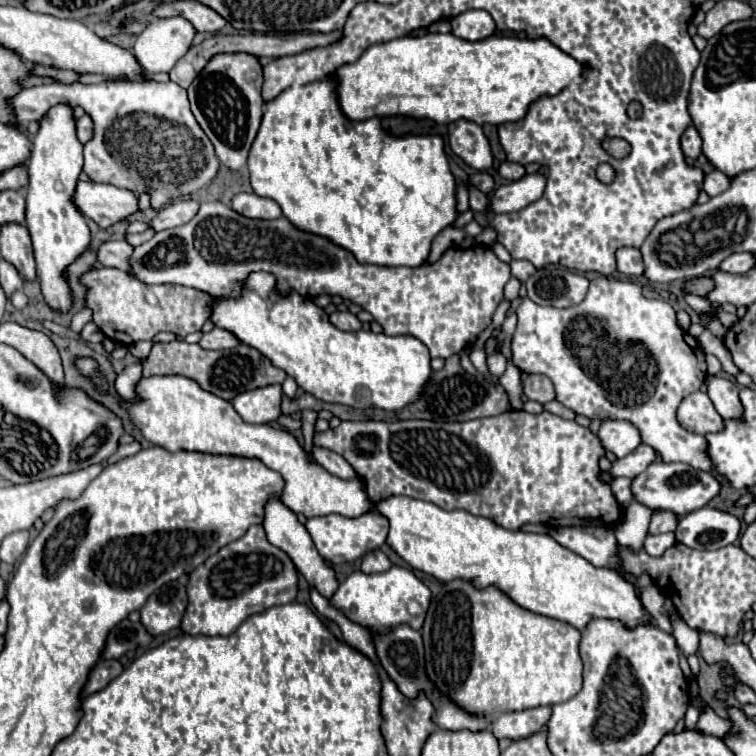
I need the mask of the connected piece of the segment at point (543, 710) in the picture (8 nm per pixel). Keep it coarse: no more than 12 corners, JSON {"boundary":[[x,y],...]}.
{"boundary":[[549,706],[493,716],[495,738],[521,740],[539,732]]}

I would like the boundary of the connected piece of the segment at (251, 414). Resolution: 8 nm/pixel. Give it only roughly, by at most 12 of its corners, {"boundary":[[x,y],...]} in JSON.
{"boundary":[[281,384],[241,392],[233,398],[249,424],[281,416]]}

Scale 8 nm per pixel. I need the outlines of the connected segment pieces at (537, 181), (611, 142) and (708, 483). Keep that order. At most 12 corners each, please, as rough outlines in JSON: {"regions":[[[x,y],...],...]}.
{"regions":[[[543,174],[495,190],[489,210],[515,212],[539,200],[545,190]],[[607,138],[603,148],[614,158],[622,159],[631,146],[620,138]],[[655,460],[631,480],[637,502],[683,516],[719,494],[711,472]]]}

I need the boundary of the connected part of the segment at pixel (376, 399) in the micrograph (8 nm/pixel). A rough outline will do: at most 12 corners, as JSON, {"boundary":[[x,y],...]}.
{"boundary":[[251,272],[209,320],[323,402],[399,410],[431,374],[413,336],[347,334]]}

